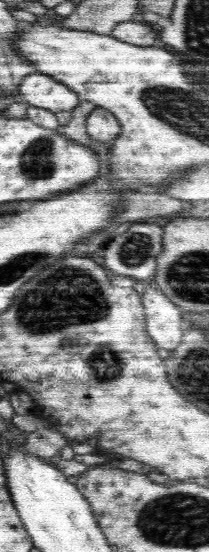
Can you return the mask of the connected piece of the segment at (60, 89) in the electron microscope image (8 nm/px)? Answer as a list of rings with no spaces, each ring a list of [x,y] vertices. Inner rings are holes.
[[[41,73],[28,74],[22,79],[19,100],[54,113],[74,110],[80,104],[77,92]]]

